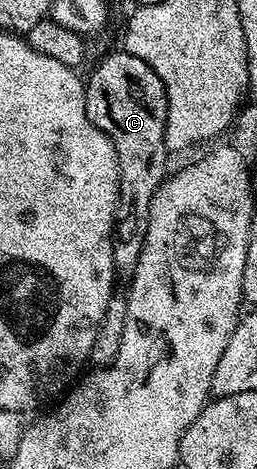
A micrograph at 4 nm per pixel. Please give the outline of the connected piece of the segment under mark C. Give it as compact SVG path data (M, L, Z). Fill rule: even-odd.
M118 51L109 53L93 69L93 74L85 81L85 114L87 119L99 131L103 131L111 139L115 147L115 155L119 163L119 191L117 192L117 213L113 217L113 238L111 239L111 255L113 268L118 274L131 275L139 263L139 255L143 251L143 239L147 239L147 223L149 207L153 193L167 176L165 169L165 120L167 119L167 95L159 75L143 63L135 55Z

